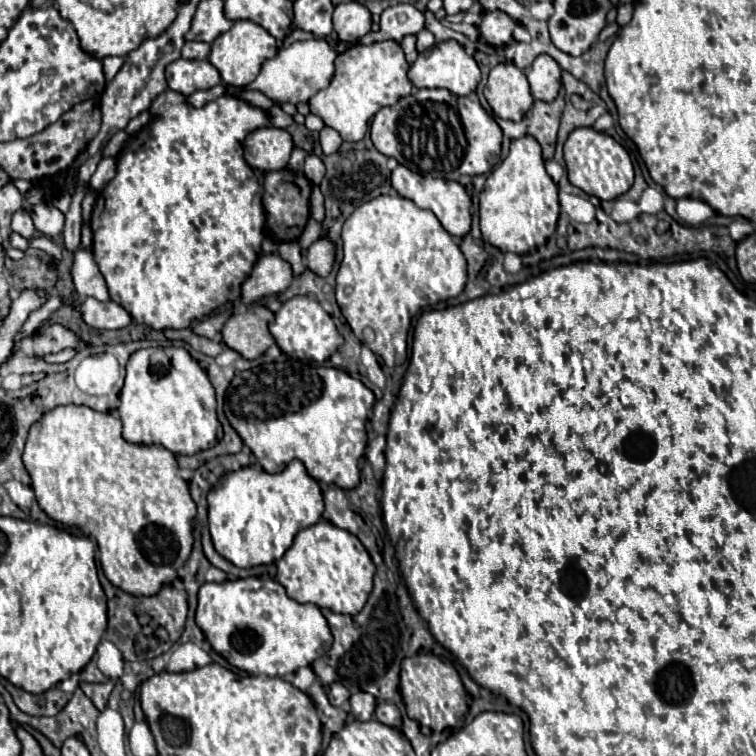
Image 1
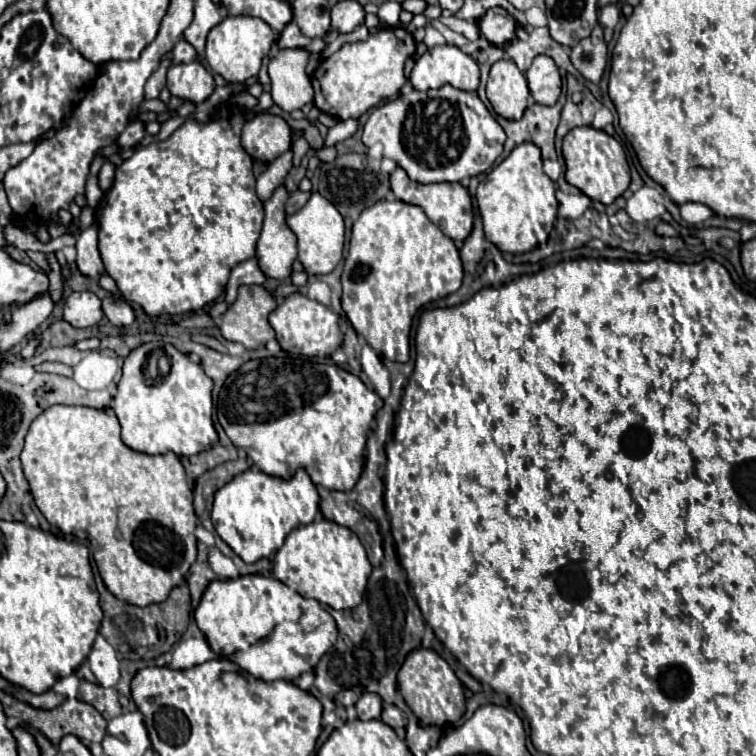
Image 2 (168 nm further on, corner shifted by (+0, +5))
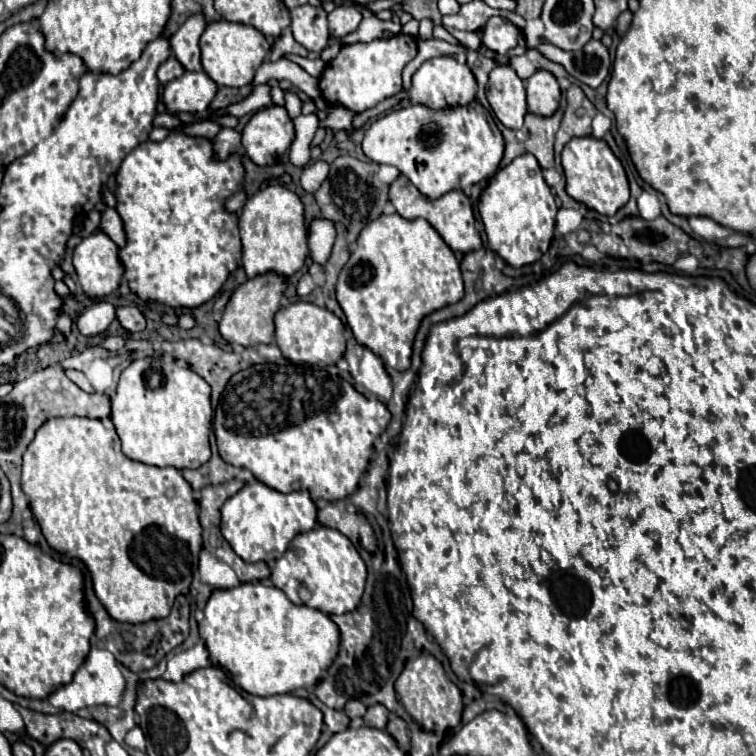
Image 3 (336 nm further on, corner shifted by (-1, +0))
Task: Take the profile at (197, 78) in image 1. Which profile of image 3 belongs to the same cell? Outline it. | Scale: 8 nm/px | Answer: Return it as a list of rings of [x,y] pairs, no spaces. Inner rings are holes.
[[[185,71],[163,89],[163,101],[169,113],[203,113],[217,93],[217,85],[207,73]]]

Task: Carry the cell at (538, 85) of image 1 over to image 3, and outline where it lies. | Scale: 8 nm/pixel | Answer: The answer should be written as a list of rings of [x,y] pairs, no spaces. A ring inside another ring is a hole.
[[[535,71],[527,79],[527,105],[529,111],[535,115],[553,115],[555,109],[559,107],[561,91],[557,79],[549,71]]]

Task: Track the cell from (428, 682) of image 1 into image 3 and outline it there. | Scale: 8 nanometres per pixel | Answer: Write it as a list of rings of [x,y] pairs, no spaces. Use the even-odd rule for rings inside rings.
[[[419,655],[405,663],[403,673],[395,681],[395,691],[407,713],[425,729],[443,733],[461,723],[464,704],[457,685],[447,677],[443,665],[433,655]]]

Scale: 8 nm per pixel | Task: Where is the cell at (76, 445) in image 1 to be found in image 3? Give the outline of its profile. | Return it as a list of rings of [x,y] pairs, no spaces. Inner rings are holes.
[[[53,417],[49,421],[45,421],[37,433],[35,439],[31,441],[31,445],[27,447],[25,455],[23,455],[23,477],[21,477],[21,487],[23,493],[29,497],[29,507],[37,519],[37,523],[41,525],[41,531],[47,539],[47,543],[57,549],[63,551],[67,557],[75,557],[81,559],[93,579],[93,587],[95,593],[99,597],[99,601],[105,605],[107,613],[115,619],[115,621],[123,621],[123,623],[145,623],[151,619],[161,619],[169,615],[171,603],[175,601],[177,595],[187,595],[189,587],[191,587],[191,579],[193,573],[197,569],[197,561],[199,561],[199,551],[201,551],[201,525],[199,525],[199,507],[197,501],[193,497],[193,489],[187,483],[187,479],[183,477],[183,473],[175,467],[153,467],[153,465],[143,465],[139,461],[133,461],[129,457],[123,455],[121,451],[121,441],[119,435],[115,431],[113,425],[107,425],[101,419],[89,419],[89,417]]]

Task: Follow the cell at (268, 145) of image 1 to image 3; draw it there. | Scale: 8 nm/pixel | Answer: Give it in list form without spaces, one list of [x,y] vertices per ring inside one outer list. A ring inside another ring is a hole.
[[[285,107],[257,111],[243,129],[241,145],[255,165],[271,165],[289,151],[295,131]]]

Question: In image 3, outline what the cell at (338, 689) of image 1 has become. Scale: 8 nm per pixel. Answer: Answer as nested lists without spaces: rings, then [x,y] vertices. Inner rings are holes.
[[[351,699],[351,701],[345,705],[345,713],[347,713],[351,719],[353,719],[353,717],[363,717],[365,711],[367,711],[367,707],[365,707],[361,701],[357,701],[357,699]]]

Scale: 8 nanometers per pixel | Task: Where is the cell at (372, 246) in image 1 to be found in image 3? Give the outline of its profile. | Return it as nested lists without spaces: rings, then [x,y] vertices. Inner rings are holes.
[[[399,213],[381,215],[379,219],[367,223],[357,239],[357,249],[345,263],[337,281],[337,301],[347,317],[359,345],[369,347],[375,355],[383,359],[385,365],[405,371],[411,365],[411,345],[419,323],[425,315],[457,303],[463,297],[463,277],[459,261],[455,259],[451,247],[441,239],[441,235],[425,219],[405,219]]]

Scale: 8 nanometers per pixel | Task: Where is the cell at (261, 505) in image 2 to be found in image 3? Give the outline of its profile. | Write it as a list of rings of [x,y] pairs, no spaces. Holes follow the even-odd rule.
[[[261,481],[243,485],[221,507],[221,533],[233,551],[247,563],[275,561],[287,549],[287,543],[303,531],[313,529],[317,523],[317,507],[307,491],[279,493]]]

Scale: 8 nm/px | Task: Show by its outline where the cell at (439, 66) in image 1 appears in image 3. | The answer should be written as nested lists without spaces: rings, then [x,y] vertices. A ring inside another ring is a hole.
[[[435,57],[435,59],[425,61],[413,75],[409,99],[411,103],[427,103],[429,107],[445,107],[445,105],[469,103],[475,99],[475,93],[477,93],[477,81],[465,63],[459,63],[455,57]]]

